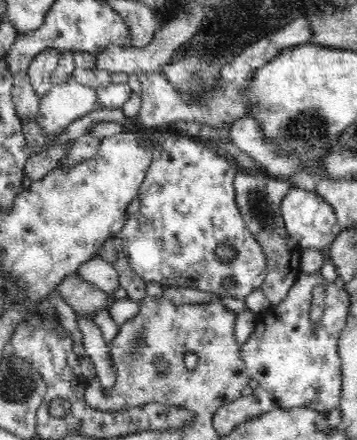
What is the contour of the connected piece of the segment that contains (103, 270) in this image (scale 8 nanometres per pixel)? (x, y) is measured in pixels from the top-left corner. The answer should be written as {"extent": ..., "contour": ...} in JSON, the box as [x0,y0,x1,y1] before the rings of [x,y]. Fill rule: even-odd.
{"extent":[78,255,120,296],"contour":[[[99,255],[81,264],[78,272],[81,278],[110,296],[120,286],[119,272]]]}

